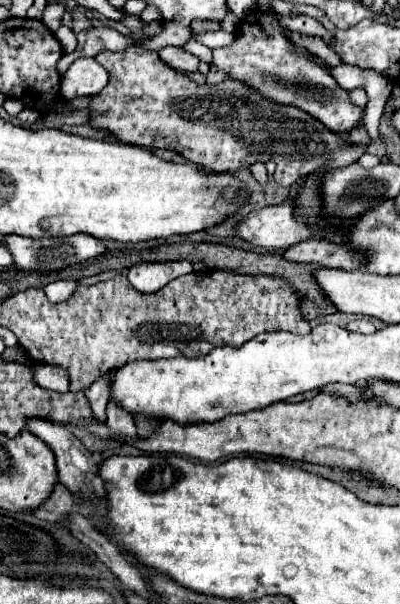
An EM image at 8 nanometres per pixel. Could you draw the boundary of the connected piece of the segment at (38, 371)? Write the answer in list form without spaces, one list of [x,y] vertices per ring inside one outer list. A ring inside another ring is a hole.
[[[37,363],[33,367],[35,373],[35,383],[43,389],[51,389],[57,393],[67,393],[69,391],[69,375],[65,369],[49,363]]]

